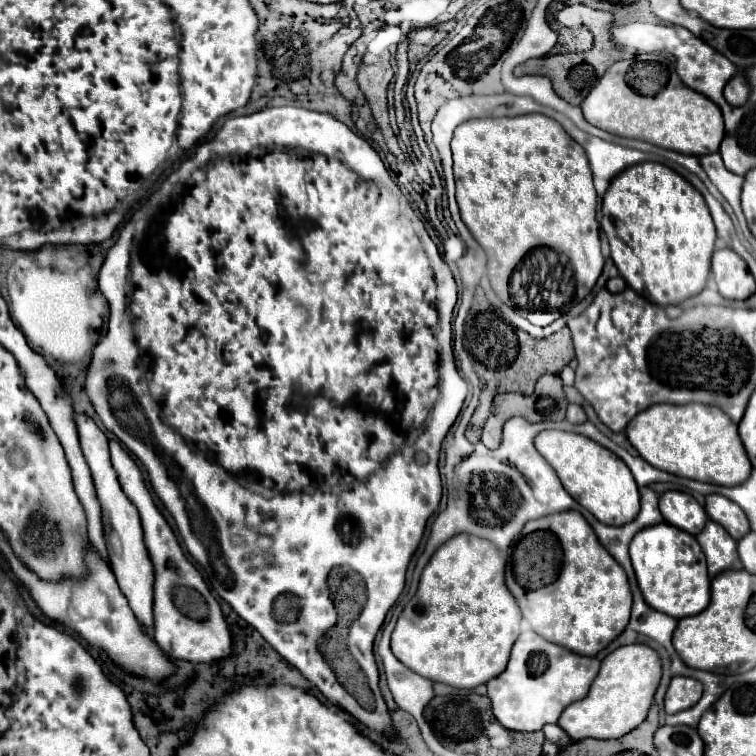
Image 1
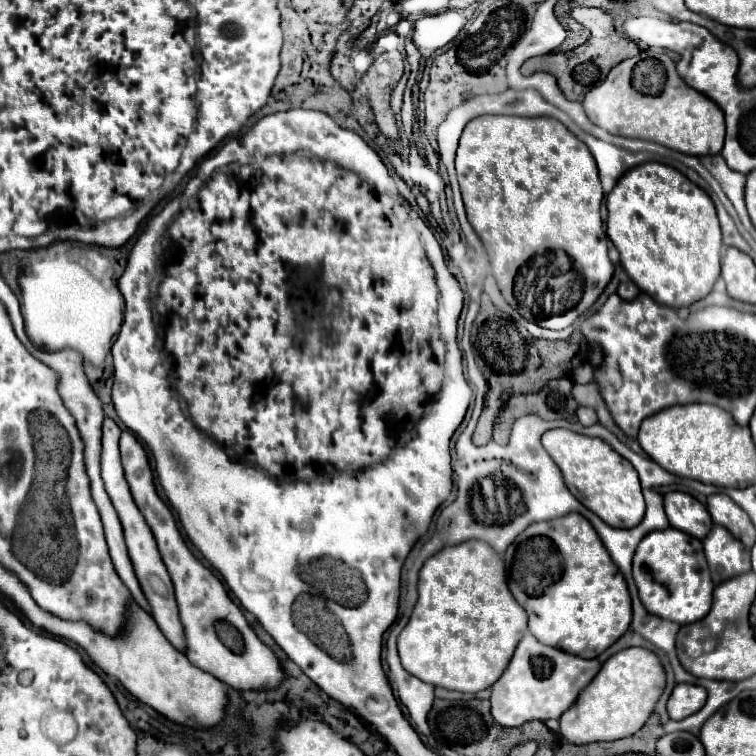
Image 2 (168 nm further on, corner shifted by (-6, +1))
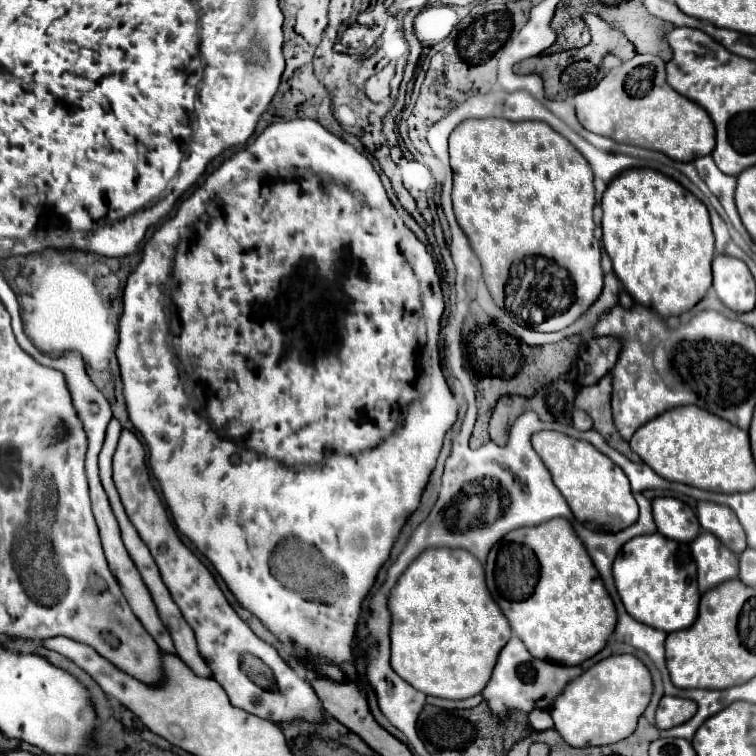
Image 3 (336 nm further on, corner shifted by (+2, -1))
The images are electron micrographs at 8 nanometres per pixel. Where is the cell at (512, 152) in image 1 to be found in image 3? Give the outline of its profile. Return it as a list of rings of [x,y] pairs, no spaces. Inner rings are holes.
[[[471,118],[461,122],[449,136],[449,158],[451,158],[451,170],[453,170],[453,210],[459,226],[463,228],[465,236],[471,242],[471,248],[475,248],[475,254],[479,256],[483,264],[483,278],[489,288],[489,294],[493,296],[495,304],[499,308],[505,308],[507,314],[525,328],[531,328],[535,332],[557,332],[573,324],[597,298],[603,288],[603,268],[601,268],[601,246],[597,238],[593,236],[593,206],[595,206],[595,188],[593,188],[593,172],[587,160],[583,160],[583,154],[559,132],[555,132],[549,124],[541,121],[513,122],[505,118]]]

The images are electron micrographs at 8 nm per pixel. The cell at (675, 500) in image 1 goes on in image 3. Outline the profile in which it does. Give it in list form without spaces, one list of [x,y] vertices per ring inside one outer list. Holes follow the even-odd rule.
[[[655,498],[653,500],[653,518],[657,530],[677,542],[689,544],[701,532],[695,512],[677,498]]]

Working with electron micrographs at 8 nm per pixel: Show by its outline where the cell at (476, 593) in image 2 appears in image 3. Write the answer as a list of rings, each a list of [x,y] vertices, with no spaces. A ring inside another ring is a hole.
[[[429,548],[403,572],[389,598],[391,622],[391,668],[413,688],[429,696],[465,700],[479,694],[493,672],[501,648],[511,638],[511,626],[493,600],[481,562],[463,548]]]

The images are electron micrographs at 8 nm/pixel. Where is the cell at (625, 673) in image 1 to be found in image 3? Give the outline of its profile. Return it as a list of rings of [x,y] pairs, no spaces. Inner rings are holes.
[[[619,654],[619,656],[609,656],[601,662],[597,662],[593,668],[585,670],[579,678],[575,678],[565,690],[563,694],[555,700],[553,710],[551,710],[551,718],[555,722],[555,730],[561,734],[561,738],[569,744],[569,746],[605,746],[605,744],[615,744],[623,738],[627,738],[629,734],[633,734],[633,730],[637,728],[637,720],[639,716],[645,712],[649,700],[653,694],[653,680],[651,674],[647,670],[647,666],[633,654]]]

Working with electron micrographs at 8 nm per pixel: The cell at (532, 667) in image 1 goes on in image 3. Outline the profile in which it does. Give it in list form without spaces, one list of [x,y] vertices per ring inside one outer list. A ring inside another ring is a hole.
[[[511,636],[511,640],[505,644],[505,648],[499,654],[499,660],[495,664],[493,676],[485,690],[481,692],[485,702],[489,704],[491,716],[495,720],[505,720],[509,712],[519,710],[519,712],[533,712],[533,710],[549,710],[555,702],[555,698],[565,690],[565,686],[575,680],[577,676],[583,674],[581,666],[563,666],[555,664],[549,660],[539,660],[529,654],[525,644],[517,638]]]

